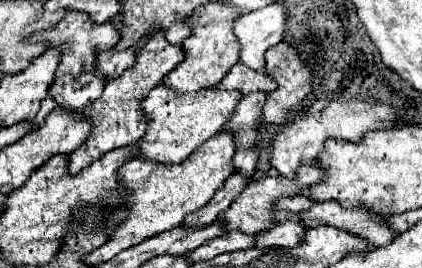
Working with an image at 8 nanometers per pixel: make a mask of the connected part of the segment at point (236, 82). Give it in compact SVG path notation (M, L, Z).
M235 64L231 72L217 84L219 90L239 90L241 94L251 92L273 92L277 88L277 82L269 78L265 72L249 70L243 64Z

